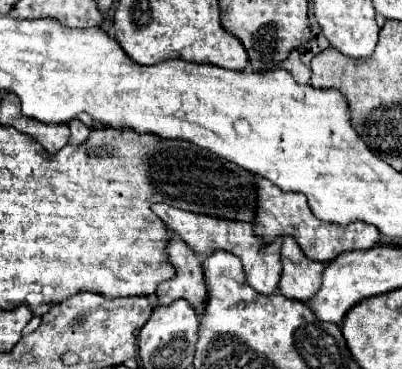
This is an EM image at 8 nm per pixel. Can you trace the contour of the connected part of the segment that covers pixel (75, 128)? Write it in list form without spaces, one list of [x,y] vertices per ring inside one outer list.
[[[70,120],[68,126],[70,126],[70,130],[72,130],[70,144],[76,144],[76,146],[78,146],[78,144],[84,144],[86,138],[88,138],[88,134],[90,134],[90,130],[88,130],[80,120]]]

